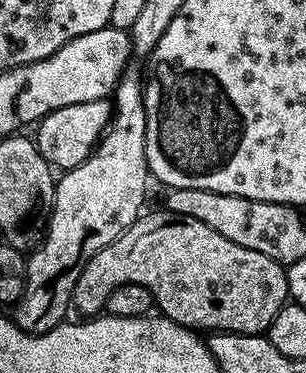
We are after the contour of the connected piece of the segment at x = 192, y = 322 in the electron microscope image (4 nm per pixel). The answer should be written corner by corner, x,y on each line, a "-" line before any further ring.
168,210
160,211
150,216
138,216
123,235
116,236
107,246
103,246
103,250
95,253
87,266
83,266
83,274
79,274
79,282
75,282
72,311
77,311
81,318
96,317
116,288
124,284
138,284
147,286
156,307
184,328
200,330
205,334
234,332
240,336
260,336
268,333
275,314
279,314
281,307
289,300
286,269
257,250
247,250
247,246
239,246
239,242
223,238
219,230
211,230
211,226
195,218
180,216

